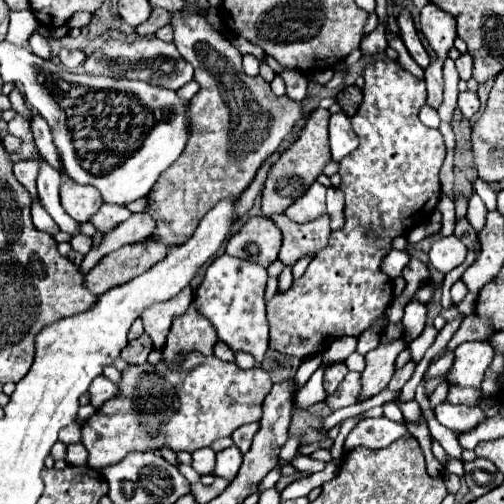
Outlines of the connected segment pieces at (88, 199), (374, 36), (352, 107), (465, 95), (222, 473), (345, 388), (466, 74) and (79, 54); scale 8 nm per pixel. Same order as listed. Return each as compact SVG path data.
M64 180L60 186L60 202L64 210L78 222L88 222L92 214L102 206L102 198L96 188L74 184L74 180Z
M378 24L376 30L372 30L368 36L364 36L360 48L362 48L362 56L374 56L382 50L386 50L386 34L384 34L384 28L382 24Z
M346 86L346 88L342 88L338 92L336 102L340 104L340 108L342 108L344 114L352 116L358 110L360 102L362 102L362 90L358 86Z
M470 90L460 92L458 94L458 108L464 114L464 118L470 120L478 112L478 108L480 108L480 100L478 100L476 92L470 92Z
M236 444L228 446L226 450L222 450L222 452L216 454L214 474L220 476L220 478L226 478L226 480L234 480L234 476L238 474L240 464L242 464L242 452L240 452L240 448Z
M348 372L346 378L342 380L342 384L338 386L338 390L326 398L328 406L332 410L338 410L342 406L350 406L356 404L362 392L362 382L360 382L360 372Z
M464 54L456 60L456 70L460 74L462 80L470 80L472 78L472 56L470 54Z
M62 48L60 54L58 54L58 58L60 58L60 62L68 70L74 70L74 68L78 68L82 64L82 60L86 58L86 54L82 50L66 50L66 48Z

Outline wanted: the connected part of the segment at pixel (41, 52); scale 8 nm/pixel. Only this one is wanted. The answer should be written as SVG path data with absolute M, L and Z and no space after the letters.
M36 30L36 32L32 32L32 36L30 36L30 48L32 48L32 52L34 54L38 54L38 56L42 56L42 58L50 58L50 46L48 46L48 40Z

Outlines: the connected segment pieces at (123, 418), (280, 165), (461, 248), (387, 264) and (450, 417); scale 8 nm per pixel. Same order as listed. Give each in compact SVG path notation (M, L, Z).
M196 352L182 364L182 368L174 368L174 372L158 362L156 366L128 366L122 376L122 382L118 384L120 396L104 402L94 416L82 424L82 444L88 450L88 466L94 470L104 470L110 464L116 464L132 450L158 450L168 446L174 452L194 452L210 446L218 438L232 436L236 428L260 420L262 402L272 388L272 380L262 368L242 370L234 362L224 362L216 356L198 356Z
M316 108L310 114L310 118L306 122L306 128L300 132L298 140L276 160L276 164L268 172L264 192L262 192L262 212L264 212L264 216L282 214L300 196L304 196L306 190L312 186L312 182L316 182L316 178L324 172L324 166L332 160L330 142L328 142L328 120L330 120L330 112L322 110L322 108Z
M454 234L438 238L430 248L430 264L442 274L454 270L458 264L464 262L464 258L466 258L466 246Z
M390 250L384 258L382 258L382 264L380 264L380 270L388 276L388 278L396 278L402 274L402 268L404 264L410 260L410 256L406 252L400 252L400 250Z
M440 402L434 408L434 416L442 426L454 430L456 434L476 428L486 418L478 406L454 406L448 402Z

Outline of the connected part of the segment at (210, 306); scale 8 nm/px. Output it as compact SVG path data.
M222 254L208 266L202 286L198 286L192 300L196 310L214 326L222 342L226 342L234 352L250 352L258 364L262 362L268 348L268 324L264 304L266 280L266 268L254 262L246 262L242 258Z

